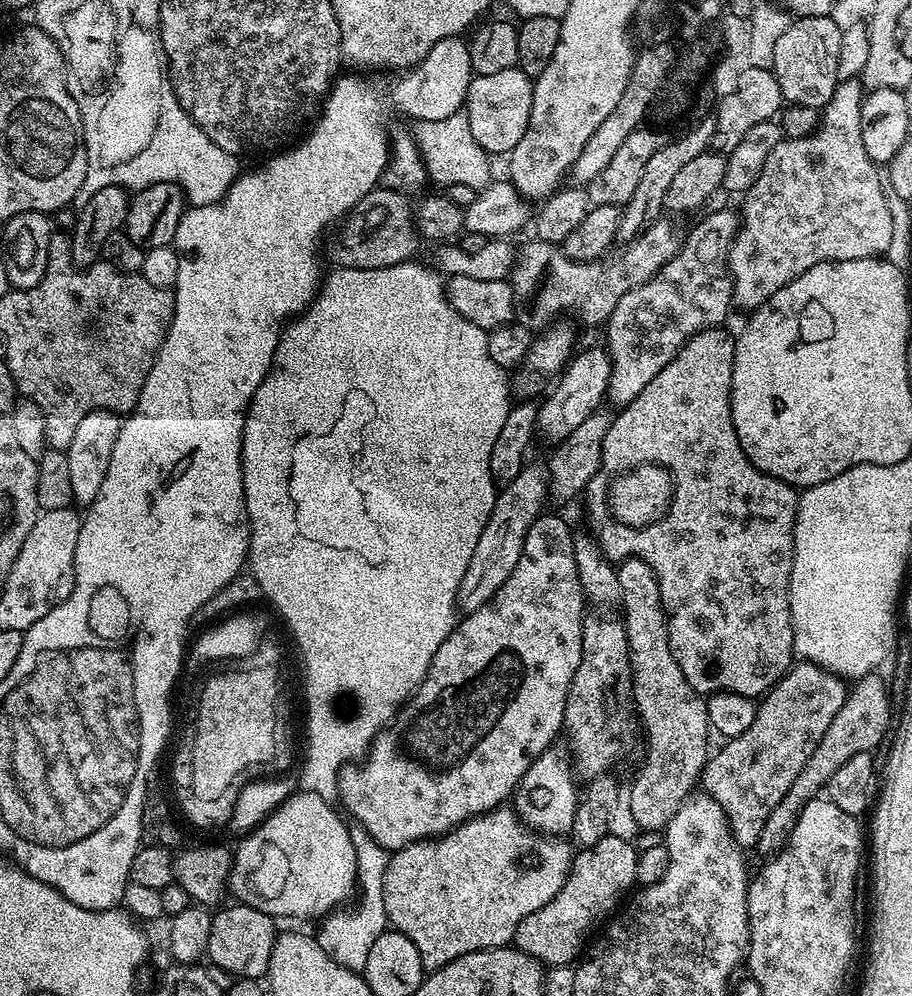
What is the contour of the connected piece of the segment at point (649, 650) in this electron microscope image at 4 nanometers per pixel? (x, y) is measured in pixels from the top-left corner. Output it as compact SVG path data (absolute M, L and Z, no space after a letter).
M631 556L628 560L619 561L616 573L620 591L619 607L624 608L622 619L628 639L628 657L632 667L632 699L635 711L639 719L640 716L644 719L644 728L648 731L650 739L656 740L660 736L660 744L664 748L680 748L685 744L689 754L696 756L703 750L708 736L710 737L708 702L701 693L694 690L694 686L690 686L686 674L682 674L682 666L678 666L678 661L674 658L674 650L670 650L668 617L664 614L654 570L650 570L646 561Z

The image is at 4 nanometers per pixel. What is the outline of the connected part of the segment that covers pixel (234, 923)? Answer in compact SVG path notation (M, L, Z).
M233 903L233 908L221 907L210 922L207 959L212 959L224 972L233 972L236 978L260 978L268 971L270 950L278 935L277 921L261 915L248 904Z

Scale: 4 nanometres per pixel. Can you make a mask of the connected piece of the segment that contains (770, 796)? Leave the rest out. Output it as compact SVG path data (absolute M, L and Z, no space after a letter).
M793 663L788 673L759 701L750 730L725 739L721 743L724 745L713 754L712 761L703 765L699 787L709 796L713 796L718 806L722 806L722 810L728 815L732 836L741 846L755 846L758 842L766 818L770 817L770 812L782 800L790 786L793 786L794 778L801 773L810 754L813 754L823 734L829 729L830 722L833 722L838 710L842 709L849 691L844 684L845 681L835 672L828 672L818 664Z

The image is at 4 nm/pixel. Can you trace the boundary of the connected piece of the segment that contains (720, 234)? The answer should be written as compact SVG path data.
M720 208L717 212L702 217L689 230L688 236L686 232L679 250L674 254L674 258L670 258L670 262L666 262L666 266L657 270L644 284L618 298L618 306L614 306L606 321L606 329L608 328L606 351L612 363L606 400L609 405L613 404L613 409L619 410L634 402L634 398L638 398L638 394L646 390L646 385L662 371L662 366L666 366L666 362L676 357L676 351L694 333L725 323L728 308L733 307L732 277L728 275L728 251L732 239L736 236L737 227L737 213L735 216L728 208Z

